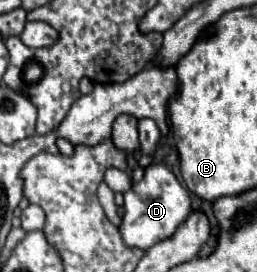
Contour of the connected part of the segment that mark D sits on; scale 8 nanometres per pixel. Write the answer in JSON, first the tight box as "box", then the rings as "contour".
{"box":[120,163,192,251],"contour":[[[152,163],[146,167],[142,181],[134,183],[132,188],[124,193],[124,215],[120,223],[122,241],[128,247],[146,251],[156,241],[174,233],[176,227],[188,217],[190,211],[192,207],[190,207],[188,191],[178,183],[174,173],[162,163]]]}

